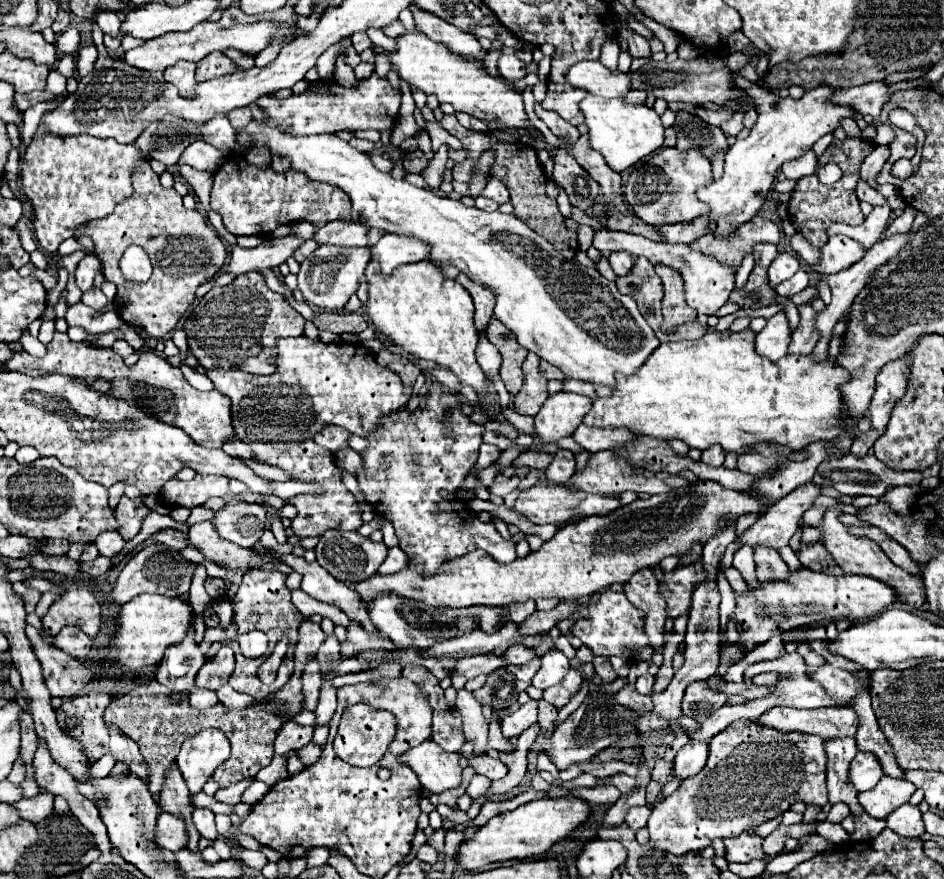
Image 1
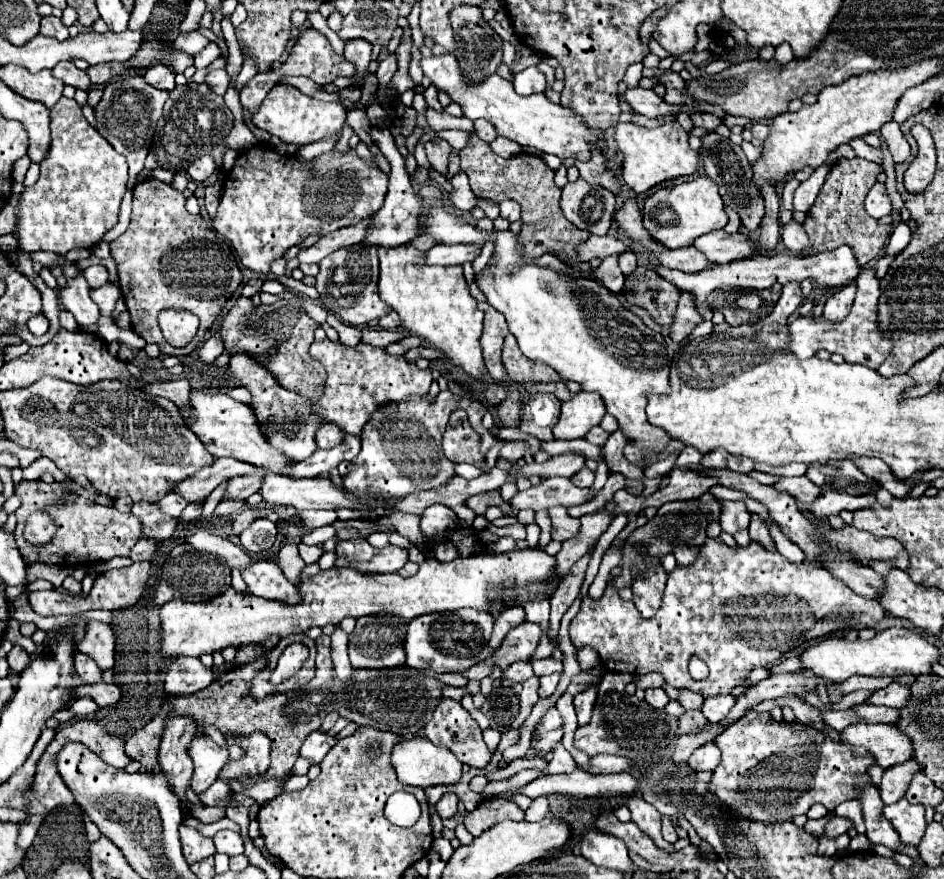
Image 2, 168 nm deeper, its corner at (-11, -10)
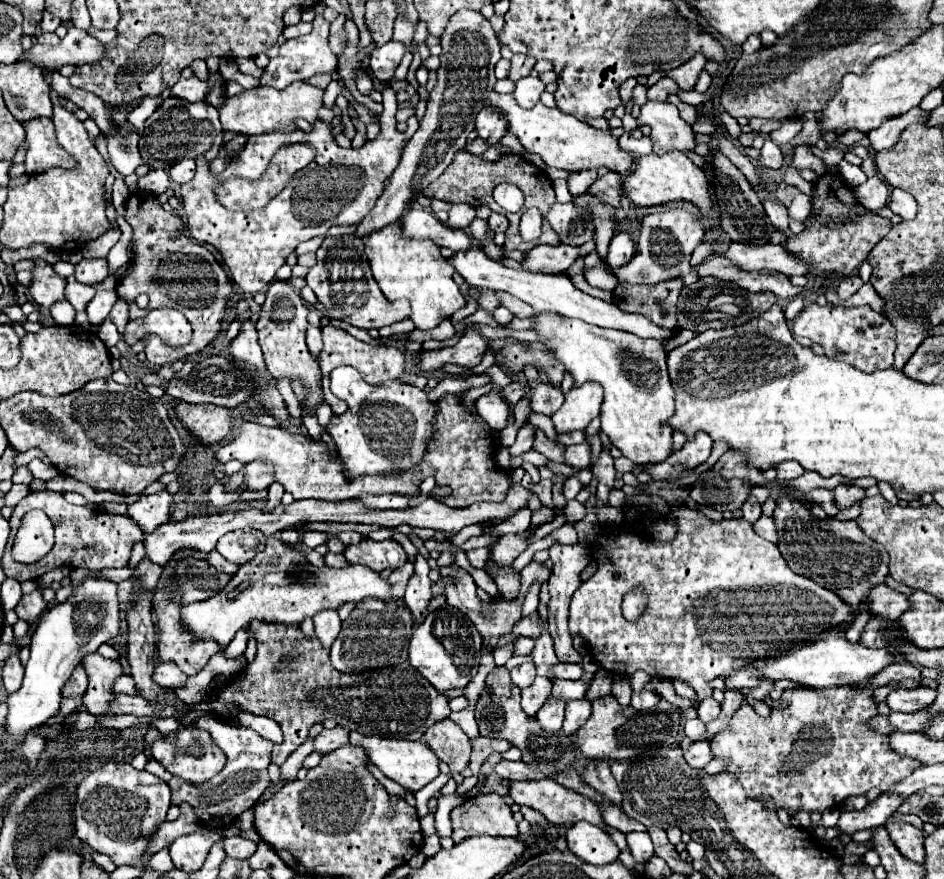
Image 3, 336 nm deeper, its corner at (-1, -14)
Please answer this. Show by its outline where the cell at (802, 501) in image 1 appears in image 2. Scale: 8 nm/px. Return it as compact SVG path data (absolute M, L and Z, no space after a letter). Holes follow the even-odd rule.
M833 490L833 492L823 492L811 506L809 512L817 518L827 518L831 514L839 514L841 510L859 510L867 504L875 502L875 494L861 494L861 496L851 496L847 492L841 490Z

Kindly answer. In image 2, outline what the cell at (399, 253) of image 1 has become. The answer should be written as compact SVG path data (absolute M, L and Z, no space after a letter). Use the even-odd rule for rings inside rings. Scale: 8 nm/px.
M437 244L427 252L427 264L465 264L473 262L481 250L475 244Z

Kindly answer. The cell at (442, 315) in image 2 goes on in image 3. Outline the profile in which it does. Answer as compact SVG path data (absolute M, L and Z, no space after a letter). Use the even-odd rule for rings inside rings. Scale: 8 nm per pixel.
M393 222L389 224L389 228L381 228L381 232L365 236L363 242L373 278L379 284L383 296L389 302L407 298L411 304L409 318L413 320L415 328L431 330L465 306L465 298L461 296L459 286L453 280L455 268L447 264L447 260L439 252L439 246L431 240L405 240L399 232L397 222Z

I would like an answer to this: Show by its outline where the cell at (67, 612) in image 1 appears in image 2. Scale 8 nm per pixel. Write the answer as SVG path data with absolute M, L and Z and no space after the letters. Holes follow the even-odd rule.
M89 622L85 638L77 644L77 648L91 656L101 672L111 670L115 664L115 636L103 622Z

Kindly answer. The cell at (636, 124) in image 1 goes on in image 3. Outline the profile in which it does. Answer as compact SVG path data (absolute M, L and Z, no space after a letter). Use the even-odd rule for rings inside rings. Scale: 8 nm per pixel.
M655 152L639 156L633 160L633 168L623 176L623 192L635 206L655 206L671 200L689 200L697 204L703 216L709 216L709 182L701 168L697 168L683 152L665 152L657 156Z

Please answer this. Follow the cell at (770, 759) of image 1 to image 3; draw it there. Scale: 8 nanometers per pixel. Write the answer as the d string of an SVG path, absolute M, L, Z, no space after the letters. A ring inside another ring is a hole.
M869 680L861 682L861 686L825 688L825 690L821 690L821 692L817 692L817 690L813 690L813 688L791 688L791 690L785 690L785 694L781 696L783 706L781 706L781 708L773 708L773 710L771 710L771 716L767 716L767 718L757 716L755 710L751 708L751 704L745 702L745 704L735 712L735 716L733 716L733 720L729 722L727 730L719 732L719 734L711 740L713 758L717 758L717 760L727 760L727 762L729 762L725 770L731 772L731 774L739 780L739 784L745 788L745 792L749 792L749 796L761 796L761 800L765 800L765 806L767 806L767 808L775 808L777 812L779 812L779 810L787 810L789 816L793 816L793 814L797 814L797 812L815 812L815 810L817 810L817 812L825 812L825 810L829 810L829 808L835 808L837 804L841 804L843 800L847 800L847 798L851 798L851 796L865 796L865 792L871 790L871 788L879 788L881 792L887 792L897 780L905 778L907 774L911 774L911 772L913 772L917 766L921 766L921 764L919 764L917 760L909 760L909 758L897 756L895 752L889 750L889 742L887 742L887 736L885 736L885 734L879 734L879 732L873 732L873 730L867 728L867 720L877 714L877 704L875 704L873 698L871 698L873 692L871 692L871 690L865 690L865 684L867 684L867 682L869 682Z

